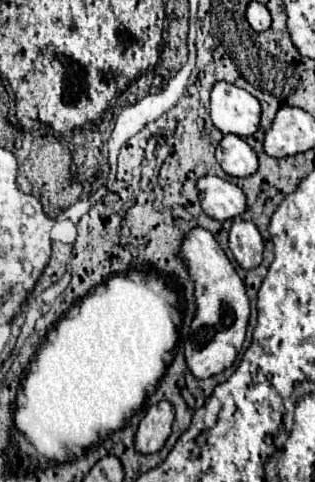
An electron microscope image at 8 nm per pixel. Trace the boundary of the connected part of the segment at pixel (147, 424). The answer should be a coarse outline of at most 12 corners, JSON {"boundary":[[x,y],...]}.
{"boundary":[[162,400],[142,418],[134,446],[158,452],[172,432],[174,410]]}

